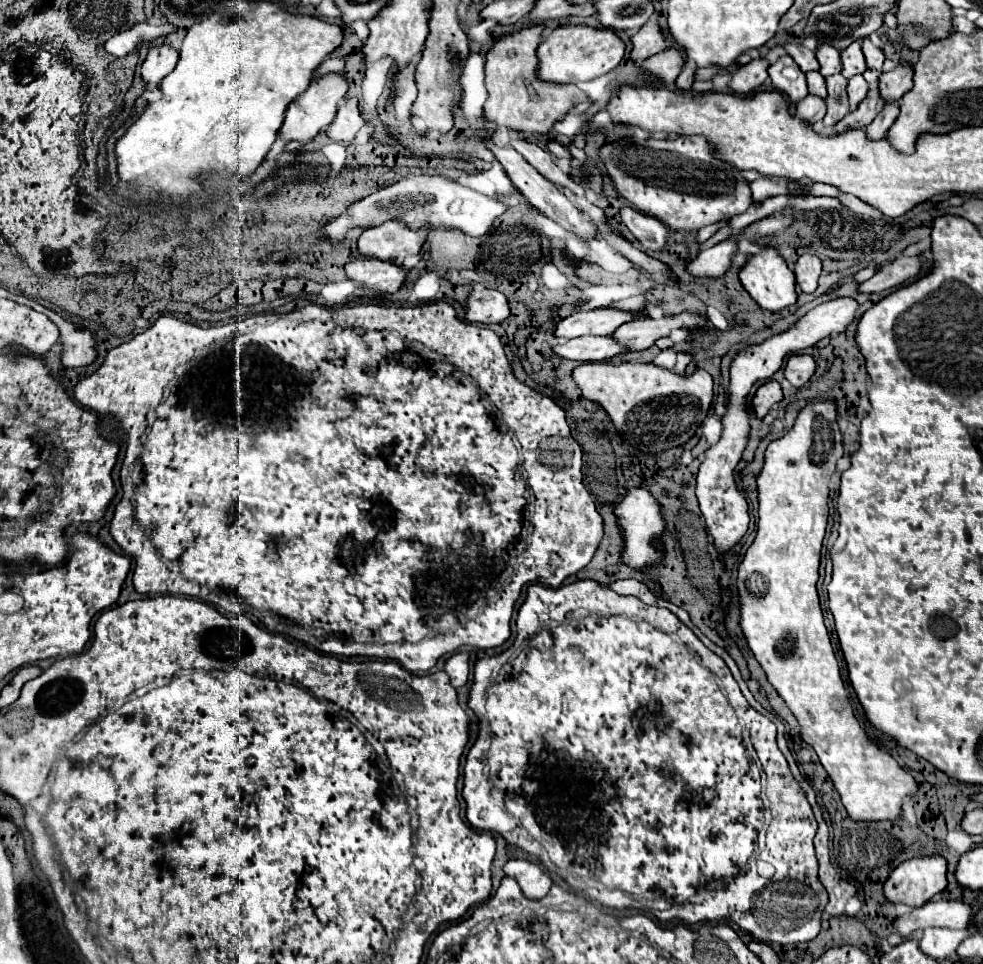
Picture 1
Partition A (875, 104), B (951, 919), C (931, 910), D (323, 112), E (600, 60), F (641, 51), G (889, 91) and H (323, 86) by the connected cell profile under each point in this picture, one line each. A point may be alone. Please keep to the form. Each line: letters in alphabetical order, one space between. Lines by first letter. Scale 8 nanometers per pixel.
A
B C
D H
E
F
G

